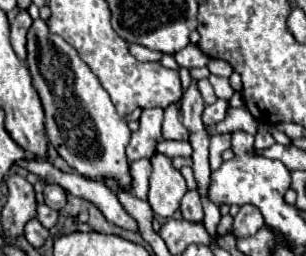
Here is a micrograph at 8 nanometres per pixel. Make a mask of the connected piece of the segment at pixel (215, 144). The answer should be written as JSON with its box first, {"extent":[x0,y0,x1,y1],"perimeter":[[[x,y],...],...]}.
{"extent":[209,133,231,171],"perimeter":[[[221,133],[221,135],[213,135],[213,137],[211,137],[211,147],[209,147],[209,151],[211,151],[212,171],[219,169],[219,165],[223,163],[221,153],[223,153],[225,149],[229,149],[229,145],[231,145],[231,133]]]}

